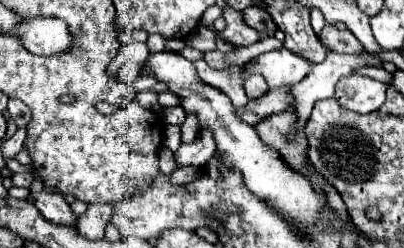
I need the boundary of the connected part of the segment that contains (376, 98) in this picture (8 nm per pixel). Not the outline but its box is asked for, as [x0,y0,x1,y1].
[334,76,386,114]

